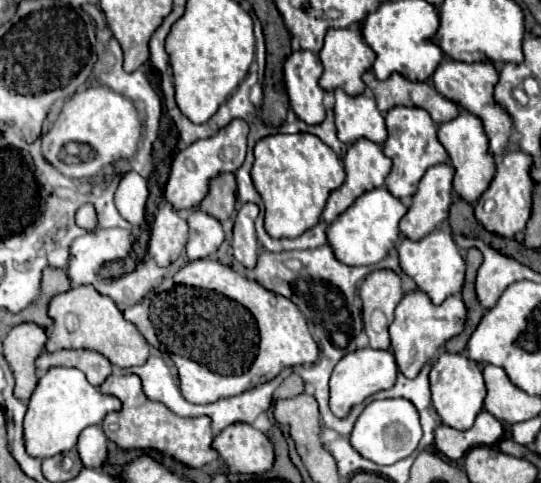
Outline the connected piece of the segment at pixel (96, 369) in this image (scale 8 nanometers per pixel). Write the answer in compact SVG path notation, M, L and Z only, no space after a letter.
M60 350L60 352L42 352L36 358L38 370L48 370L52 366L74 366L82 370L92 386L100 386L112 372L112 364L94 350Z

